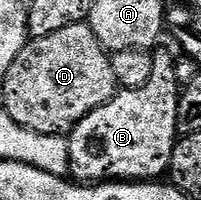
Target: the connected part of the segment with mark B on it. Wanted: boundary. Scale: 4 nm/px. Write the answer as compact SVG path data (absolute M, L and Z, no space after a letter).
M164 46L152 52L154 74L150 74L150 82L138 90L125 88L117 91L110 102L98 106L74 130L68 133L68 149L70 150L71 179L76 182L152 182L163 177L170 166L170 154L174 154L174 146L178 139L178 102L182 86L178 82L176 56L168 53Z

